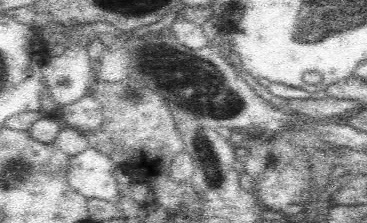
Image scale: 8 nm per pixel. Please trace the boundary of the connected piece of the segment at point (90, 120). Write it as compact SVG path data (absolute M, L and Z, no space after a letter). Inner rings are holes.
M89 93L70 105L58 107L56 114L60 117L59 121L63 126L84 133L100 127L104 119L100 102Z

